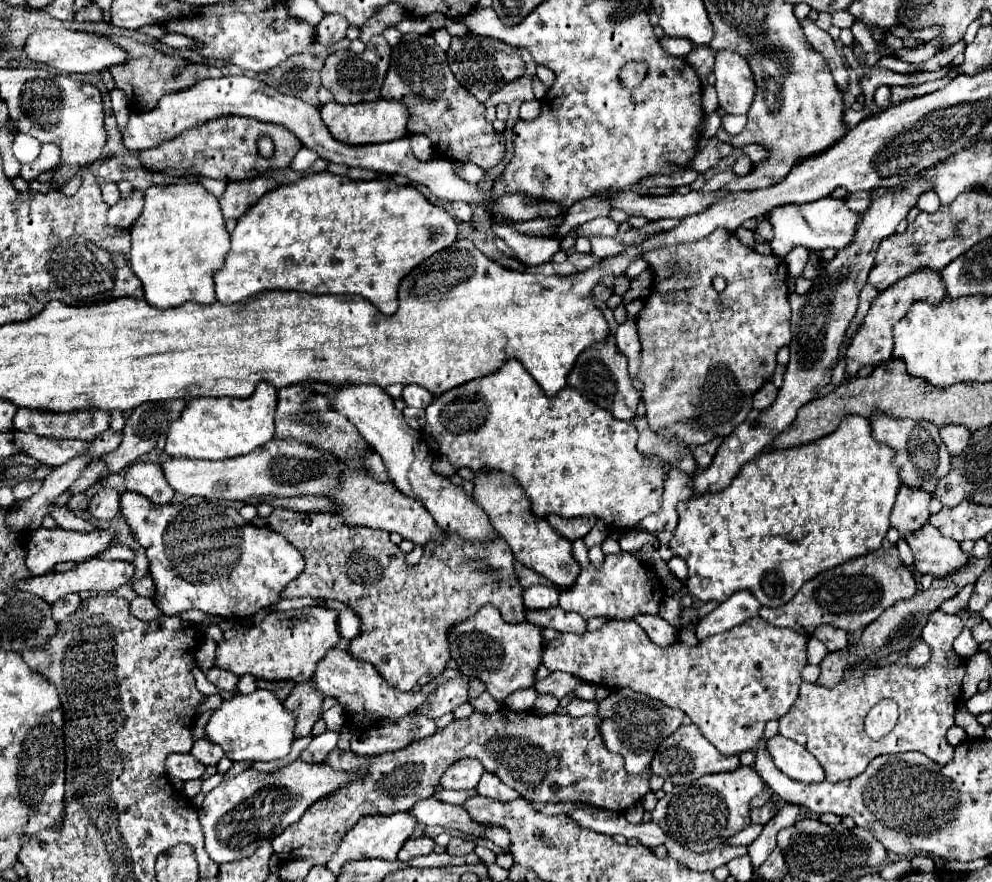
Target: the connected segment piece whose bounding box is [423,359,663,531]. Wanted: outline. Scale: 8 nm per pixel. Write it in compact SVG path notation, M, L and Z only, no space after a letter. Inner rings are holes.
M507 359L497 371L435 399L427 407L423 439L431 451L445 455L457 469L469 467L479 471L481 467L491 467L513 475L531 499L533 513L539 517L547 517L549 513L561 517L587 515L603 521L611 531L631 531L641 519L661 511L663 463L655 457L647 459L637 451L637 429L631 423L613 419L609 411L589 403L573 387L565 387L555 397L547 397L515 359Z

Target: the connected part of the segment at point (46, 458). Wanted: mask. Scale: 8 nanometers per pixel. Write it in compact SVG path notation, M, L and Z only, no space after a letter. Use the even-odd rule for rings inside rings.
M13 433L13 443L23 451L23 455L29 455L37 459L43 465L63 465L65 461L73 459L75 455L81 455L85 451L87 441L73 441L73 439L45 439L33 433Z

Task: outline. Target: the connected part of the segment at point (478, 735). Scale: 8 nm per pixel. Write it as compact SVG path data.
M507 707L491 715L473 711L467 719L455 719L443 731L413 741L399 751L359 755L335 747L323 763L343 773L365 771L365 775L315 801L297 823L273 837L273 849L281 861L311 857L317 865L325 865L337 851L339 839L359 817L409 811L415 803L433 795L433 787L453 761L465 757L479 759L485 771L497 773L503 783L517 789L527 801L587 803L621 813L649 793L651 769L639 775L627 773L625 759L605 747L599 717L535 715L531 711L509 711Z

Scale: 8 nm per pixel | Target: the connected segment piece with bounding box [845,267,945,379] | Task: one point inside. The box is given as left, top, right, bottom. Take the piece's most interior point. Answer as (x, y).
(874, 343)

